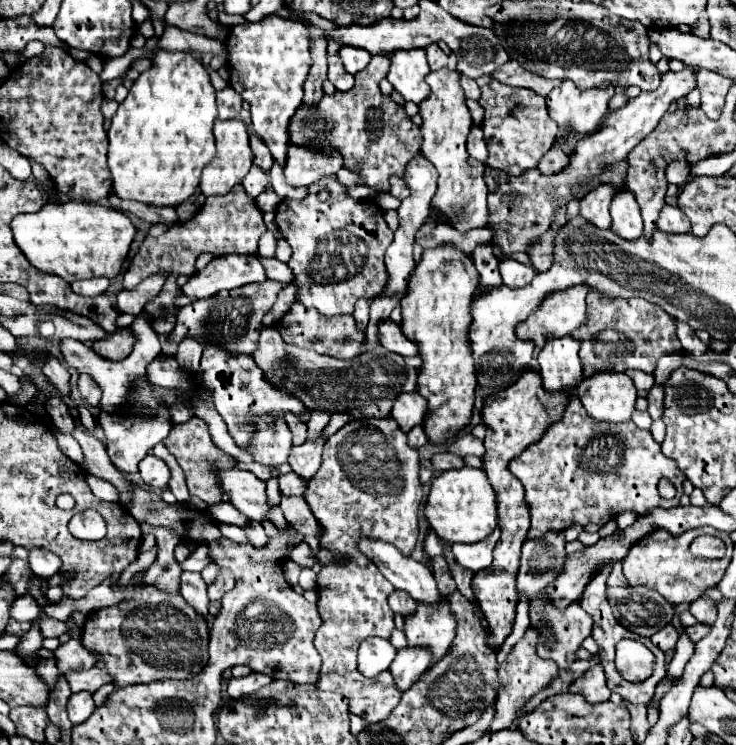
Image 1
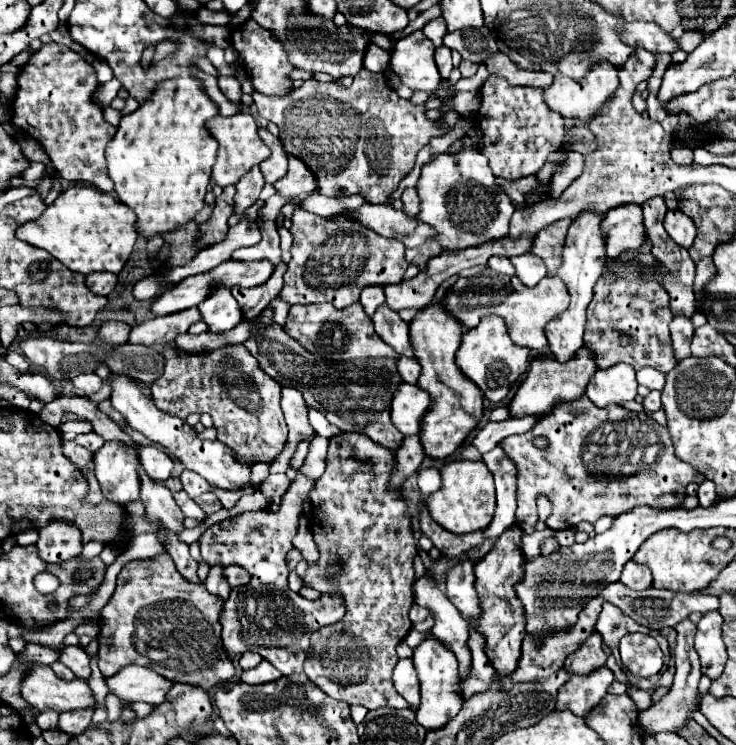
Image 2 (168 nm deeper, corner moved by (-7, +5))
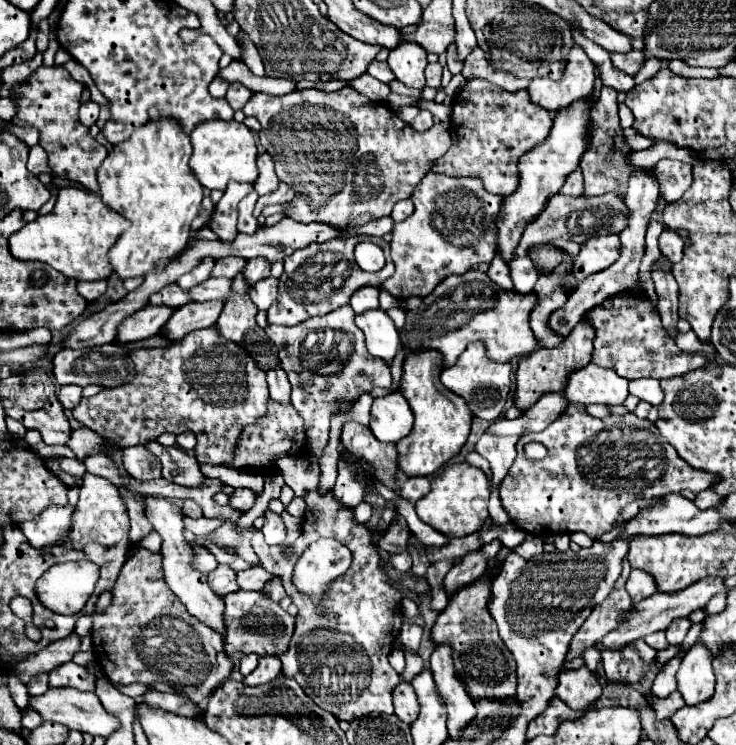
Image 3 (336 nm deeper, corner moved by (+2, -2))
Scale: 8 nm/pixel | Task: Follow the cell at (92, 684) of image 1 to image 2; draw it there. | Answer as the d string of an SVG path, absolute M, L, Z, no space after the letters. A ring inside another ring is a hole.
M125 666L121 672L105 678L107 688L125 702L149 702L153 706L165 700L171 680L143 666Z

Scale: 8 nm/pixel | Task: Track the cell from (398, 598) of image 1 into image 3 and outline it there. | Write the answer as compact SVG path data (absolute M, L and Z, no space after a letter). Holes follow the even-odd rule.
M406 623L402 625L400 635L398 635L404 651L410 651L410 653L418 651L420 637L422 637L422 627L418 627L418 625L406 625Z

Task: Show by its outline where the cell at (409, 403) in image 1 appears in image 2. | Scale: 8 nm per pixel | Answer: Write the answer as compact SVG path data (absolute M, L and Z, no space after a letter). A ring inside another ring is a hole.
M401 384L391 402L391 420L395 428L405 434L419 434L421 420L431 404L431 396L419 386Z

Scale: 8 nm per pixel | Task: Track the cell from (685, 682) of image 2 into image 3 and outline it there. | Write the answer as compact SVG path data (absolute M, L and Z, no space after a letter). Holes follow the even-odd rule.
M688 617L674 619L674 621L670 623L670 627L666 629L668 641L670 641L670 643L682 643L684 637L686 637L686 633L688 633L688 629L690 629L690 625L692 625L692 623L690 623Z

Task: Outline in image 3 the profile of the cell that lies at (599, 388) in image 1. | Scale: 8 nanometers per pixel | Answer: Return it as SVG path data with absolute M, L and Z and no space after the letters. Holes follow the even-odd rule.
M588 363L568 377L566 397L576 405L622 405L628 397L628 379L618 377L612 369Z

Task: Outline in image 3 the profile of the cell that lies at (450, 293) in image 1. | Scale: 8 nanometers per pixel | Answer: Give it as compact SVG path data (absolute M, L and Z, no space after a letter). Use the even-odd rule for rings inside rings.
M420 351L406 357L400 393L410 403L414 413L414 429L408 437L396 443L398 449L398 469L408 477L426 477L436 473L446 461L456 457L470 435L472 413L468 411L464 399L448 391L440 383L442 355L438 351Z

